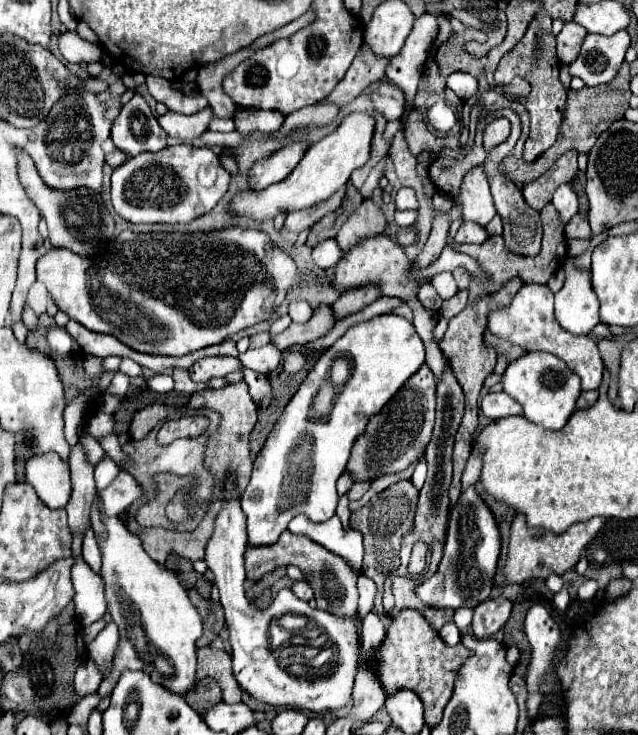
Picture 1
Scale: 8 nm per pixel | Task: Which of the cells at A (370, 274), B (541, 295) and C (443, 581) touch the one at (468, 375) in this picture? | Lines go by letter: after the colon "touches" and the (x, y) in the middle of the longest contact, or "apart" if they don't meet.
A: touches (442, 353)
B: touches (503, 307)
C: touches (457, 499)

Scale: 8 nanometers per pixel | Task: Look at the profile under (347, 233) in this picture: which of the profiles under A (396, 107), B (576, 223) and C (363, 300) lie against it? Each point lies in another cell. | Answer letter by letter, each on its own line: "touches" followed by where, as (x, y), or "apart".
A: apart
B: apart
C: apart

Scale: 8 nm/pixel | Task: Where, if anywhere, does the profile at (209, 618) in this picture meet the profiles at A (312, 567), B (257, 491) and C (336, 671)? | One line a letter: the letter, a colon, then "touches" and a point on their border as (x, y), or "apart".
A: apart
B: apart
C: touches (223, 612)

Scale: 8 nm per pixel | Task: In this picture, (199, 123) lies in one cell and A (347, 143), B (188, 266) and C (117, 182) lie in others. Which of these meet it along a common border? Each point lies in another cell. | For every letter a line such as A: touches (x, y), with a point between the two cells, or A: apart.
A: apart
B: apart
C: touches (183, 142)

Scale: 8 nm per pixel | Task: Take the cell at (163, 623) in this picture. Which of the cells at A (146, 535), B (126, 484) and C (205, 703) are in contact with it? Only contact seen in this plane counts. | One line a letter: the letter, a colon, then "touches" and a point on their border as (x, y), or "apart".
A: touches (144, 548)
B: touches (109, 515)
C: touches (192, 690)

